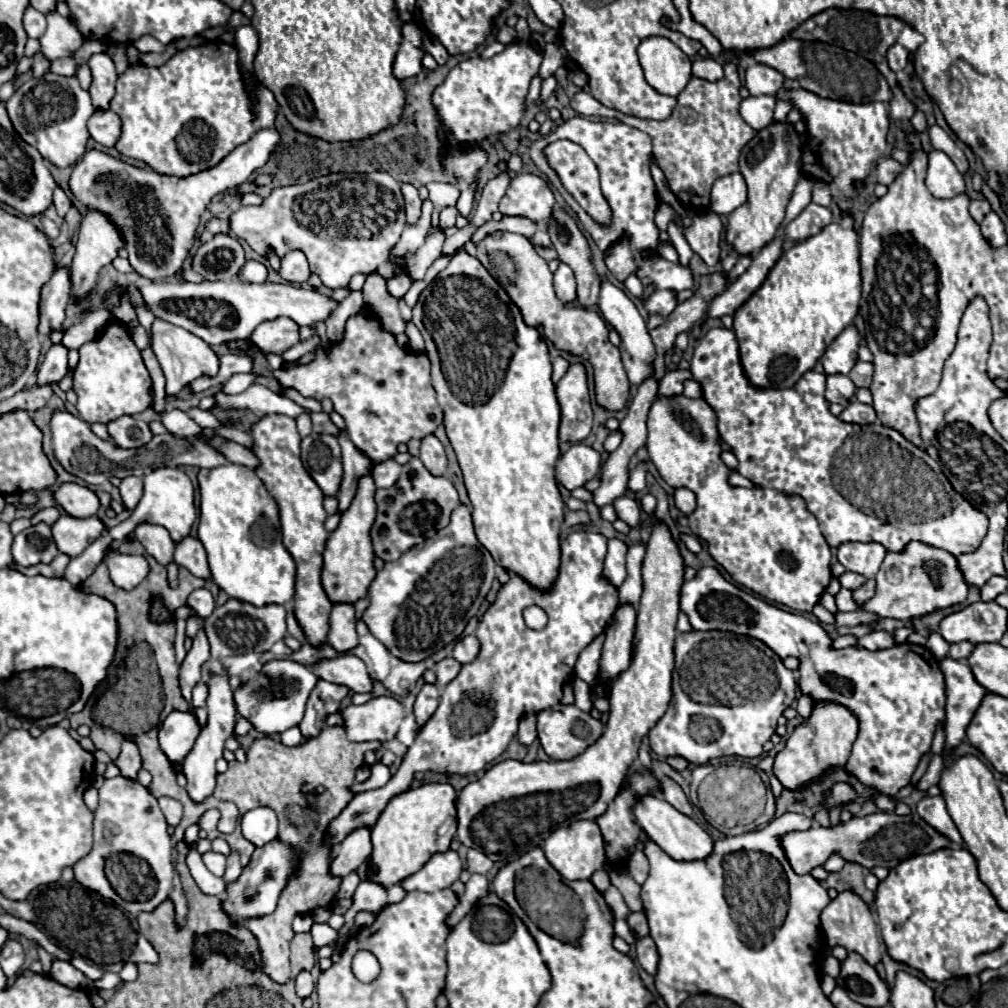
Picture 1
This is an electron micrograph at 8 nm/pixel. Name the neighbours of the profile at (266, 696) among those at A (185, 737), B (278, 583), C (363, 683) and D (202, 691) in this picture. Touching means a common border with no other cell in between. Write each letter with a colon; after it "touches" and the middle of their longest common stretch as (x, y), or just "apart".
A: apart
B: apart
C: touches (314, 673)
D: apart

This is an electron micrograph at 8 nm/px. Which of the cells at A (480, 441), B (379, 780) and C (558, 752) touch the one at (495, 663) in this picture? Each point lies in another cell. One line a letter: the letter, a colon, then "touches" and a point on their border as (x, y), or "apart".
A: touches (552, 581)
B: touches (375, 788)
C: touches (548, 708)

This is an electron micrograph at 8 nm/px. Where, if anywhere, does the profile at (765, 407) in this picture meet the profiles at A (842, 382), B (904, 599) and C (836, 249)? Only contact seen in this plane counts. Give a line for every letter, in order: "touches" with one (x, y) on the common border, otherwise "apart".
A: touches (824, 391)
B: touches (924, 544)
C: touches (748, 376)

